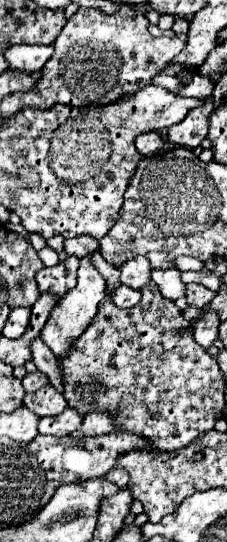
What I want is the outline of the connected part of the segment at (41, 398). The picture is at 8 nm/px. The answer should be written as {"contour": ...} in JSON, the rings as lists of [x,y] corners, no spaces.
{"contour":[[[44,385],[34,393],[26,393],[24,407],[34,411],[38,417],[46,417],[46,415],[62,413],[66,409],[66,401],[62,393],[58,393],[52,385]]]}

